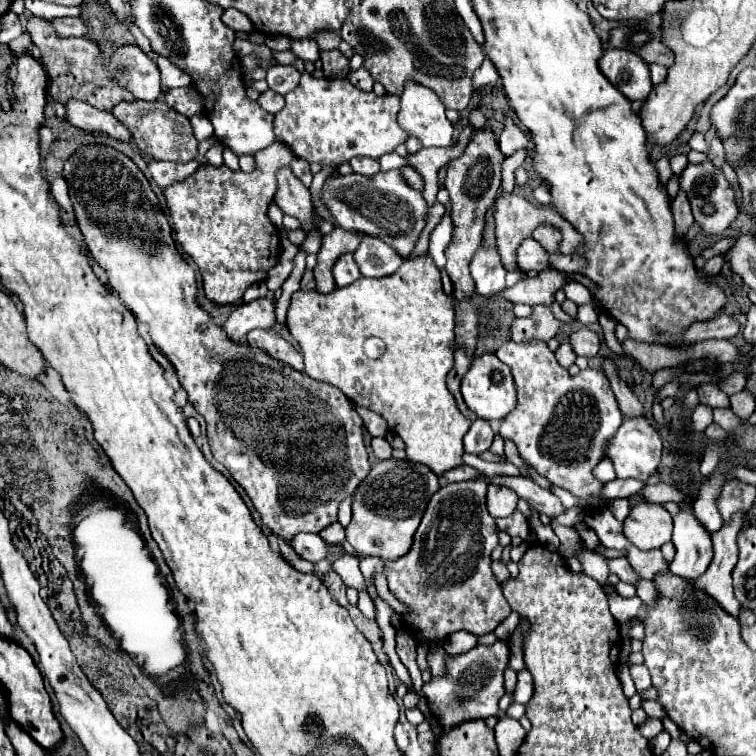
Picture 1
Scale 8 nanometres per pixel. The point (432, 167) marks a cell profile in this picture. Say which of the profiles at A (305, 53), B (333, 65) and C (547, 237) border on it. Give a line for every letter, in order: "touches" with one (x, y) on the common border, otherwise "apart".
A: apart
B: apart
C: apart

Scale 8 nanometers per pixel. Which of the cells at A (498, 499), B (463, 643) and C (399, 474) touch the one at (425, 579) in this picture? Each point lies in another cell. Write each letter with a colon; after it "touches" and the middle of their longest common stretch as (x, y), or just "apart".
A: touches (485, 502)
B: touches (463, 630)
C: touches (417, 527)

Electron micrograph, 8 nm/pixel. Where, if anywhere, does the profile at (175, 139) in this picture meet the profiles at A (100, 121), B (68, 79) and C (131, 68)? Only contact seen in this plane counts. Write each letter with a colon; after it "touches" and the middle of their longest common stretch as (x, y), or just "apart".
A: touches (123, 124)
B: touches (120, 102)
C: touches (148, 100)

